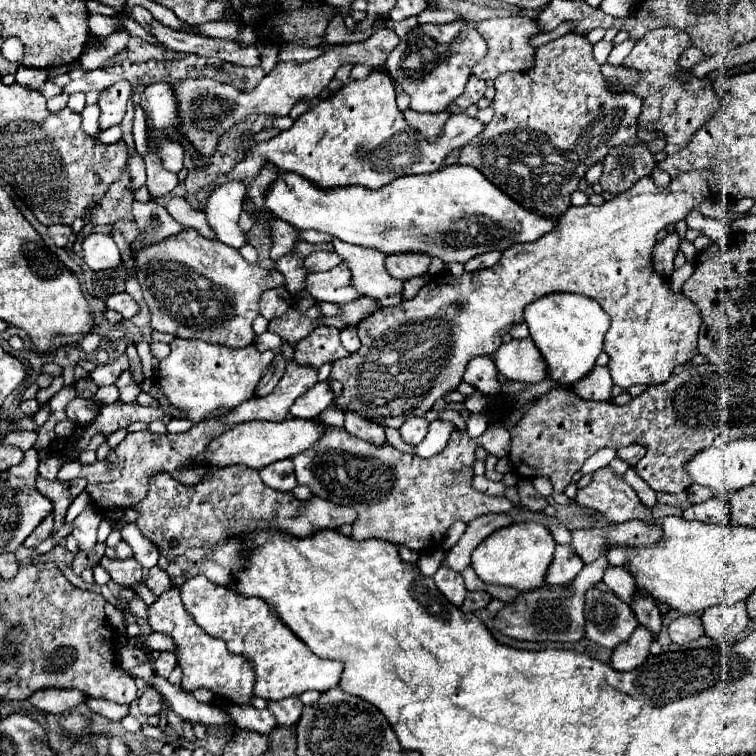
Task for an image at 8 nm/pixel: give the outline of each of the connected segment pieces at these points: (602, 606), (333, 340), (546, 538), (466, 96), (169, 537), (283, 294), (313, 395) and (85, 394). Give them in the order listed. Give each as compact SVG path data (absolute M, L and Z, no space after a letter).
M596 588L586 592L584 604L586 636L606 648L616 648L638 626L638 620L630 606L612 592L600 592Z
M318 326L294 346L294 362L314 368L346 356L350 356L350 352L340 344L340 330L334 326Z
M536 522L512 524L508 528L500 528L494 534L490 534L472 552L472 568L476 570L478 578L484 584L508 586L508 588L516 588L520 592L536 590L536 588L544 586L546 572L554 558L554 548L556 548L556 542L542 524L536 524Z
M474 74L470 76L468 84L466 84L466 90L456 98L456 104L460 108L468 108L472 104L476 104L482 96L484 96L484 90L486 90L486 82L484 80L478 80Z
M240 464L216 470L192 488L168 474L156 474L150 478L148 496L136 510L140 512L136 520L138 528L158 546L158 568L168 572L174 586L182 586L182 582L204 574L210 582L224 588L232 586L232 572L244 568L250 556L246 540L252 540L256 534L274 530L296 538L308 538L326 528L338 530L342 524L352 524L356 518L352 508L338 506L330 500L318 496L298 500L292 492L278 492L262 482L258 470Z
M284 286L266 290L260 296L260 316L268 318L268 320L282 316L286 312L286 308L290 308L290 304L292 304L292 296Z
M316 382L314 388L308 388L290 408L294 418L316 418L332 404L332 390L328 382Z
M90 376L76 380L76 382L74 382L74 388L76 388L78 398L86 398L86 400L92 400L94 394L96 394L96 390L98 390L98 386L94 384L94 380L92 380Z

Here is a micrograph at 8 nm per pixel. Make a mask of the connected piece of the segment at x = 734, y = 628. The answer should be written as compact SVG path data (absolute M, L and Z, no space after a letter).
M746 600L734 606L708 608L706 612L702 612L702 624L704 624L706 636L712 636L716 640L730 640L738 636L748 626Z

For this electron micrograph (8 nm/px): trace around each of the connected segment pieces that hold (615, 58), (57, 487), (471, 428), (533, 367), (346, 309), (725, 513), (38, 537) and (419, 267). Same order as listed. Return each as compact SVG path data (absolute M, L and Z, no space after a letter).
M626 40L626 42L622 42L622 44L618 44L618 46L614 46L612 48L612 52L610 52L610 56L608 56L608 60L606 60L606 64L610 64L610 66L620 66L622 62L624 62L624 58L628 56L628 52L634 48L634 40Z
M42 476L36 478L36 488L52 500L54 504L54 524L62 526L64 524L64 516L68 506L72 504L72 500L86 488L86 480L72 480L72 482L58 482L58 480L46 480Z
M482 412L480 414L470 414L466 424L468 434L472 438L476 438L484 433L489 423L485 413Z
M532 338L512 340L508 344L502 344L492 358L498 372L502 372L508 380L536 384L548 378L546 360L534 346Z
M362 296L362 298L354 300L352 304L342 304L338 318L344 320L348 326L356 326L366 314L372 314L372 312L378 312L378 310L384 310L384 306L380 306L376 298Z
M710 498L702 504L688 506L682 512L684 520L700 520L706 524L728 524L730 522L730 506L722 498Z
M48 516L36 530L34 530L34 536L30 536L30 540L26 540L26 548L36 548L40 542L44 542L46 538L50 538L52 534L52 516Z
M400 252L394 256L386 256L386 272L398 280L408 280L420 276L430 266L430 256L422 256L420 252Z

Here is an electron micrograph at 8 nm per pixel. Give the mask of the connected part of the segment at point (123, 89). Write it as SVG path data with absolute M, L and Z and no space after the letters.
M116 82L114 86L100 92L98 106L100 106L100 128L108 130L124 120L128 98L132 94L130 82Z

